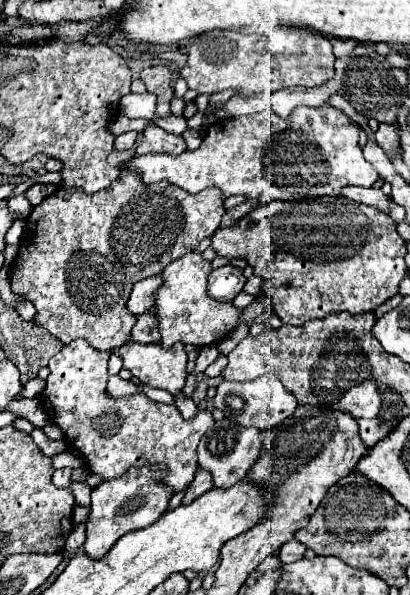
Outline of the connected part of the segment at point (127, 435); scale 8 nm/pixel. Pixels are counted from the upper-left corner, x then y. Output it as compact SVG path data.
M73 340L71 344L65 344L51 360L49 360L49 376L47 376L47 386L41 394L41 406L49 420L65 432L65 440L69 448L77 450L83 460L87 462L87 468L91 474L103 478L103 482L111 478L119 478L127 474L129 468L143 468L147 466L149 470L157 470L157 466L165 466L163 474L163 484L167 484L173 494L185 490L197 472L197 454L195 448L201 440L201 436L213 426L211 412L199 410L199 414L191 420L185 420L181 412L177 410L175 404L159 404L149 400L143 394L135 396L125 396L125 398L111 398L105 390L109 374L107 374L107 352L95 350L87 340Z

